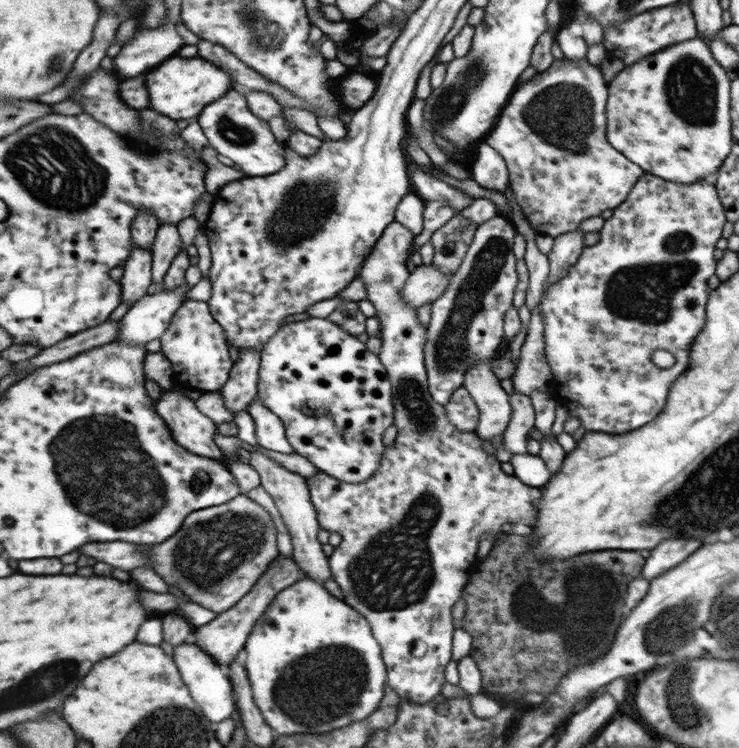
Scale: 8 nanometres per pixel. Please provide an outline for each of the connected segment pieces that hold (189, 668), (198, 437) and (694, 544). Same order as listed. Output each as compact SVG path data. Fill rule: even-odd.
M194 635L178 649L175 649L175 661L180 667L180 674L186 683L191 696L203 711L204 717L210 722L222 722L233 714L235 710L235 696L233 686L225 668L218 664L210 654L200 650L193 644Z
M180 384L170 389L164 389L164 394L158 402L159 412L170 424L180 446L192 454L222 460L222 452L214 442L216 423L199 410L196 402L188 394L180 392Z
M676 538L676 540L668 540L662 542L660 546L656 546L651 550L650 556L645 558L642 569L641 578L651 579L657 578L668 570L678 566L678 563L684 562L690 554L698 550L705 540L684 540L684 538Z

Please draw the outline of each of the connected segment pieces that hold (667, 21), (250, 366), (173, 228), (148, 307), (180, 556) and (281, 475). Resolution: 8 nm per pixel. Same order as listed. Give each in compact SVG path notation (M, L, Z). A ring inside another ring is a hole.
M675 2L665 7L656 7L649 11L638 14L638 16L628 17L626 22L616 24L612 28L604 29L603 44L608 52L608 56L618 58L630 66L648 54L654 54L662 48L668 48L672 44L684 42L698 37L696 19L688 2Z
M240 350L238 360L234 362L227 384L219 390L232 415L238 412L246 412L248 406L258 398L259 369L262 367L261 352L250 352L250 350Z
M161 224L158 241L154 246L155 278L154 282L164 284L168 271L172 268L174 260L180 254L183 243L180 237L178 224Z
M189 286L176 290L163 290L160 293L144 296L131 307L122 318L122 331L118 342L130 344L150 344L150 340L161 340L166 334L180 305L188 300Z
M239 494L226 505L216 506L216 510L198 510L192 514L192 518L188 518L188 526L184 526L176 538L157 544L148 553L155 572L167 584L178 586L180 593L190 597L191 603L218 615L230 610L251 593L271 561L278 556L276 533L276 526L268 511L250 497Z
M254 447L247 448L250 450L251 455L249 464L258 471L262 488L273 498L278 512L280 512L282 520L289 530L294 561L305 571L305 576L308 579L316 578L320 584L324 583L325 579L332 577L332 574L328 564L329 556L326 556L322 551L323 544L320 544L318 540L320 527L316 510L310 500L307 480L303 476L282 468L272 458L268 458L264 452L260 452Z

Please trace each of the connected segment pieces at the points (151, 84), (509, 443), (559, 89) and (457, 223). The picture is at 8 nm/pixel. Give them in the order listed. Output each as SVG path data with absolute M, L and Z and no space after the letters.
M172 58L166 64L162 64L158 70L148 74L146 78L152 110L158 110L163 116L173 118L173 120L188 120L198 117L206 108L206 104L211 104L212 100L218 100L228 88L230 88L230 78L224 74L220 68L206 60L198 58Z
M513 392L510 397L512 404L511 422L502 439L504 439L506 449L512 450L512 454L528 453L526 436L535 427L536 411L529 395Z
M585 60L556 61L542 73L534 75L513 94L508 106L497 118L485 142L507 164L512 194L524 218L537 235L556 239L580 227L587 218L600 217L604 210L622 205L639 179L646 174L612 146L607 138L607 106L610 84L598 66Z
M459 214L452 216L444 226L438 228L429 241L435 250L434 266L438 266L446 274L454 274L462 264L476 230L476 224Z

